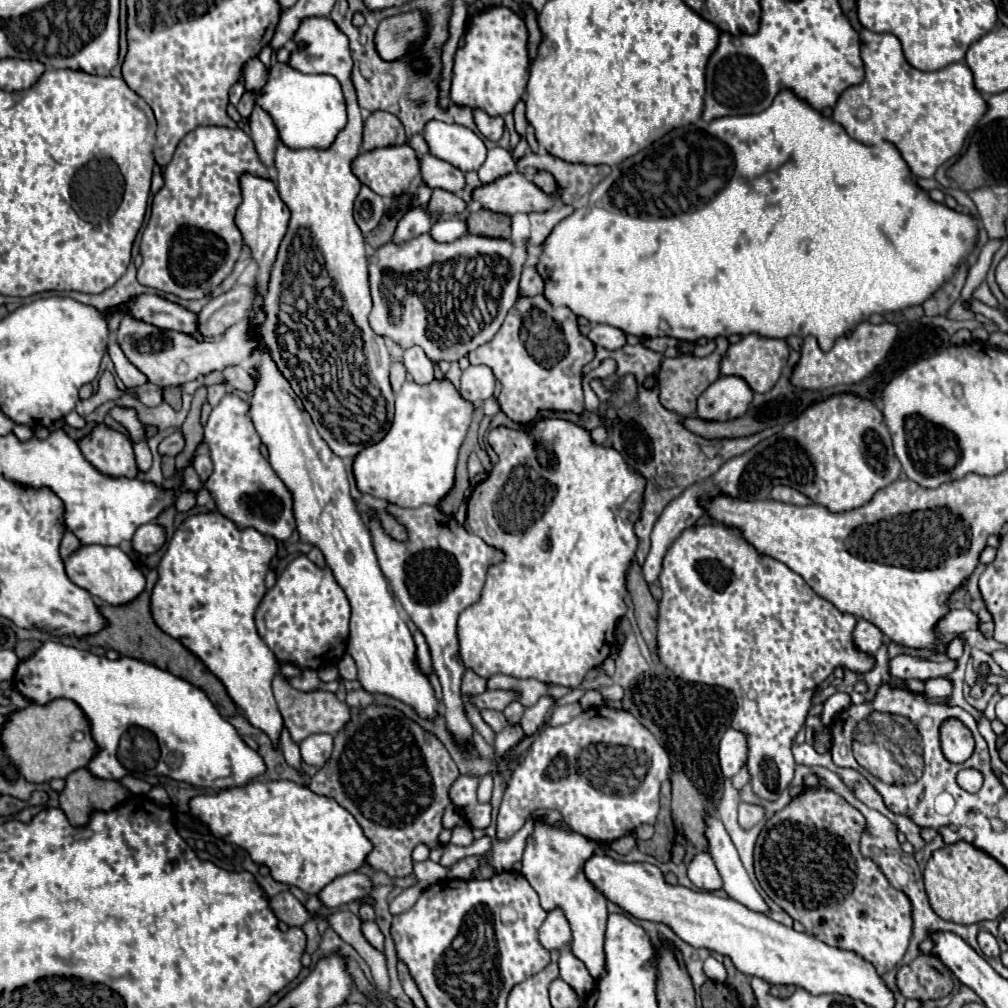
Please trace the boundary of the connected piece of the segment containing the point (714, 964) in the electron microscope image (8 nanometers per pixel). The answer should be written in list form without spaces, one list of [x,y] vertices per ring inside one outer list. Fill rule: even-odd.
[[[708,956],[706,964],[704,964],[704,972],[708,974],[710,980],[716,980],[716,982],[724,982],[724,978],[726,978],[726,970],[724,970],[722,962],[718,962],[714,956]]]

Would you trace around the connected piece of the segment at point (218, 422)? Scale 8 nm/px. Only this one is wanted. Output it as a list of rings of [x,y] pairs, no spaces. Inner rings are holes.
[[[226,394],[218,406],[214,406],[210,418],[208,418],[208,424],[204,426],[204,440],[208,442],[210,446],[210,454],[212,454],[212,462],[214,462],[214,472],[212,476],[208,478],[206,484],[202,484],[194,472],[192,466],[188,466],[184,470],[184,488],[192,490],[192,492],[198,492],[202,486],[208,486],[214,502],[216,502],[216,508],[230,520],[234,520],[238,524],[238,528],[256,528],[258,532],[266,534],[266,536],[272,536],[276,540],[286,540],[290,538],[290,534],[294,532],[294,514],[292,514],[292,496],[288,492],[288,488],[284,486],[284,482],[276,476],[276,472],[272,470],[270,462],[262,456],[260,452],[260,436],[258,432],[254,430],[254,424],[250,420],[250,414],[248,414],[248,402],[240,400],[238,396],[234,394]]]

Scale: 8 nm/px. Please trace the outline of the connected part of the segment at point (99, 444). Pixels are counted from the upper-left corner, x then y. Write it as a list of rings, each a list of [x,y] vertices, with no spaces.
[[[96,424],[88,436],[78,440],[78,446],[84,458],[104,476],[134,478],[138,474],[128,436],[106,424]]]

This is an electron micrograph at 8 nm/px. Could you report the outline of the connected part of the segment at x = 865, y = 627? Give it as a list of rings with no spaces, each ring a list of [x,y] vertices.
[[[858,620],[856,630],[854,630],[854,642],[862,652],[874,654],[882,646],[882,638],[884,638],[884,634],[872,622]]]

